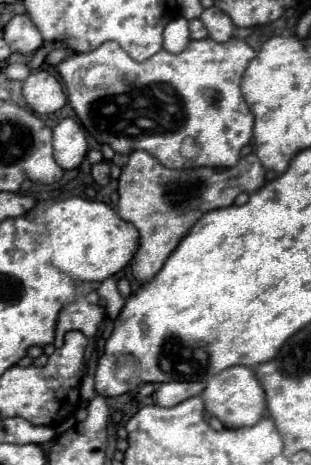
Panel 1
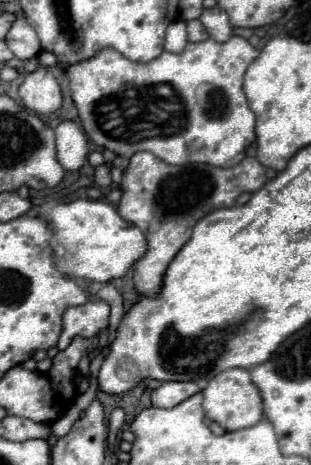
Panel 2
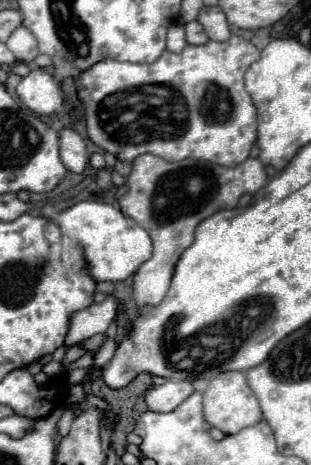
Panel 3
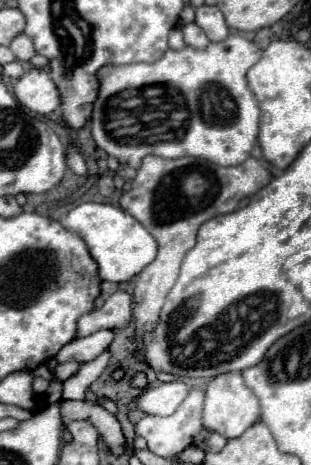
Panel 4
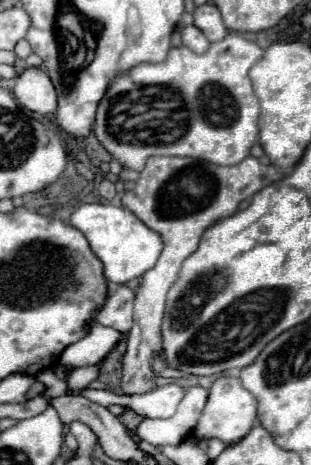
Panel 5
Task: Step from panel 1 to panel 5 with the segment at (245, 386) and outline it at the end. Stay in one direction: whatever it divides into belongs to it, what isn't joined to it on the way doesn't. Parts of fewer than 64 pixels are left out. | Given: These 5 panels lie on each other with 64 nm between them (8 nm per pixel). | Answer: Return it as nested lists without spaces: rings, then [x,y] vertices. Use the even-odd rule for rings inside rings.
[[[224,374],[210,386],[204,412],[202,412],[198,426],[196,426],[190,440],[220,438],[224,444],[234,444],[248,434],[248,430],[254,426],[254,422],[256,422],[256,398],[252,396],[252,392],[248,392],[240,384],[238,376]]]

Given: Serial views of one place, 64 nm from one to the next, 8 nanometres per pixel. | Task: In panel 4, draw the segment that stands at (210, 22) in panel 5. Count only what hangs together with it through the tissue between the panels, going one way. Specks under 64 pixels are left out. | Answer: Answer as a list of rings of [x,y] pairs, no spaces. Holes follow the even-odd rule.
[[[200,6],[196,10],[196,24],[206,32],[212,42],[220,42],[228,38],[228,26],[224,22],[224,14],[216,6]]]

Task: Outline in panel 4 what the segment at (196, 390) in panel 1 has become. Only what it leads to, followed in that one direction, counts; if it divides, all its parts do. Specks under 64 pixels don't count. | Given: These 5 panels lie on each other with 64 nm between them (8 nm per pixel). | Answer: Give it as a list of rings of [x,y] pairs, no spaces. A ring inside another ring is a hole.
[[[180,380],[160,384],[156,388],[148,388],[140,398],[138,398],[138,408],[146,414],[154,416],[170,416],[180,402],[188,396],[190,386],[186,386]]]

